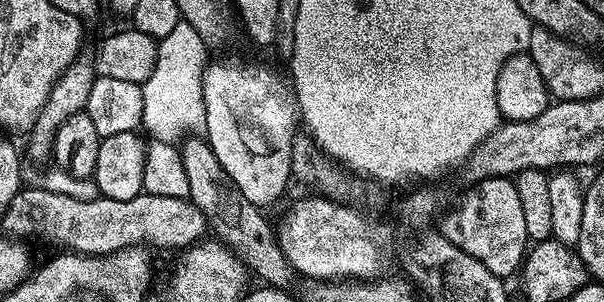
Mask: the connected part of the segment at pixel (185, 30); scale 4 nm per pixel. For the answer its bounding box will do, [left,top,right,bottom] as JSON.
[141,21,207,145]

